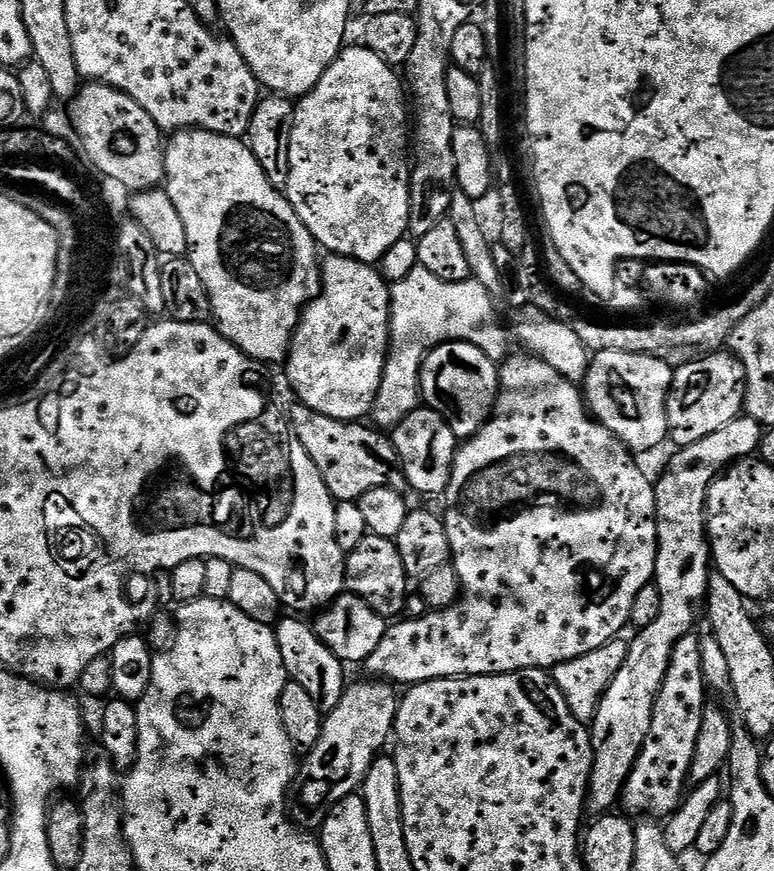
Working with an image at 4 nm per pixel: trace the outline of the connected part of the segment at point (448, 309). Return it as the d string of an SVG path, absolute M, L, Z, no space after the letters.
M412 266L408 276L401 278L390 288L392 309L388 331L388 357L378 386L378 398L370 413L375 427L380 430L395 428L408 412L412 412L422 400L420 394L420 367L426 354L446 340L465 340L478 350L489 354L507 353L508 332L496 313L493 293L471 278L462 282L442 282L434 278L430 270Z

